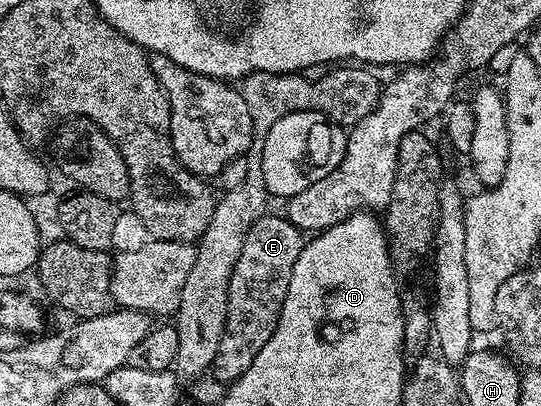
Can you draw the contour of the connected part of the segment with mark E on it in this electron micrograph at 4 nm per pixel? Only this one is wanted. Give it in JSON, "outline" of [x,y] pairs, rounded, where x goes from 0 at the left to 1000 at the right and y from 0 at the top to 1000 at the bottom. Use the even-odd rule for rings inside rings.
{"outline":[[[490,527],[470,547],[470,557],[462,557],[425,685],[421,803],[396,906],[396,919],[414,951],[447,931],[447,921],[462,911],[462,892],[477,882],[477,862],[499,842],[499,823],[506,823],[514,803],[521,744],[529,744],[543,645],[551,645],[551,626],[558,626],[566,599],[564,574],[545,562],[530,537],[503,530]]]}

